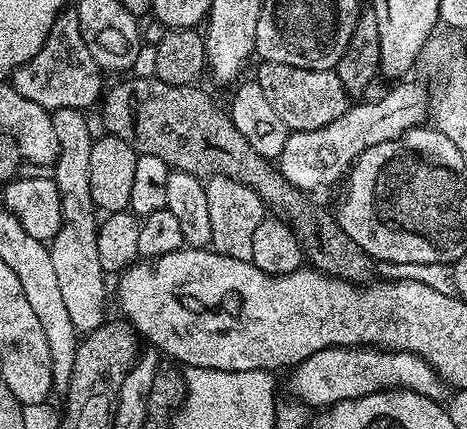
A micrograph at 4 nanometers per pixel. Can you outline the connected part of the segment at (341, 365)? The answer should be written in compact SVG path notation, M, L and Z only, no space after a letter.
M329 347L320 349L320 353L312 353L304 362L298 364L289 372L290 391L293 398L305 403L309 408L325 409L336 403L343 403L349 399L359 399L377 391L415 391L429 399L445 400L448 395L446 380L439 377L436 369L428 365L426 359L413 355L407 351L387 351L380 347Z

